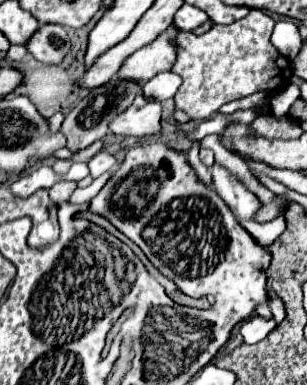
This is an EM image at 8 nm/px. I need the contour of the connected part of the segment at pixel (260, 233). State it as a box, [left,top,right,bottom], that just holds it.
[238,213,286,247]

